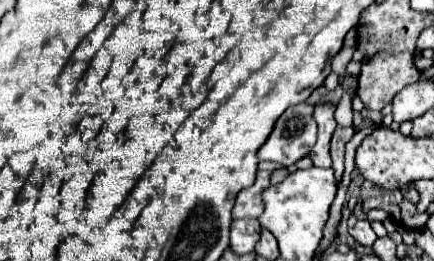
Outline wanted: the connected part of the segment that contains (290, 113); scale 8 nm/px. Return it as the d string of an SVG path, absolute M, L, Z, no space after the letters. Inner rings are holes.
M300 103L288 107L274 125L266 143L258 149L260 161L274 161L284 167L294 165L298 159L310 155L316 143L314 107Z

